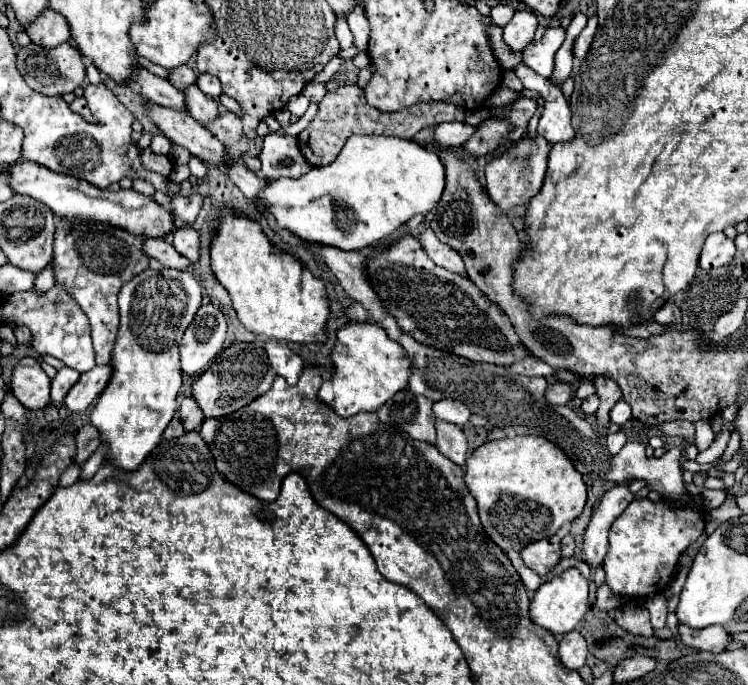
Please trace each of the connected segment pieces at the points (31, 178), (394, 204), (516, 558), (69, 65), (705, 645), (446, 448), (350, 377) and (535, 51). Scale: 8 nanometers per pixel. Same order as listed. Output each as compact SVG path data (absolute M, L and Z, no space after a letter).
M18 161L8 169L12 171L12 189L16 193L30 195L42 201L56 215L70 219L94 219L102 223L112 223L124 227L126 231L132 231L134 235L146 235L146 237L172 235L172 223L174 223L172 215L162 205L154 203L152 197L146 197L134 189L120 189L120 191L96 189L94 185L82 179L72 179L70 175L56 175L46 167L38 167L36 163L24 163L24 161Z
M352 135L332 165L312 167L298 179L270 181L260 193L260 201L280 229L294 233L302 241L360 251L388 237L412 215L426 215L434 209L444 185L444 165L416 141Z
M508 551L508 557L510 557L512 565L516 567L518 575L522 577L524 585L528 587L528 595L532 597L532 595L538 591L538 587L542 585L542 577L540 577L538 573L534 573L530 567L526 567L526 565L524 565L524 561L520 559L520 553L518 553L518 551Z
M30 43L28 47L22 47L18 51L18 71L34 91L38 91L40 95L46 95L46 97L74 91L78 85L82 85L82 81L86 77L82 55L80 55L78 47L74 47L72 43L62 43L56 49L44 49L34 43Z
M684 623L678 625L678 637L684 645L700 651L720 653L726 649L726 645L732 641L730 635L724 631L724 627L706 627L706 629L692 629Z
M438 421L436 431L438 431L436 449L444 457L448 457L450 461L454 461L456 465L460 465L464 469L466 467L466 457L468 457L468 441L466 441L466 435L462 433L462 429L456 427L456 425Z
M350 323L338 329L336 345L332 349L330 359L332 359L332 377L320 387L318 399L332 405L338 411L338 415L344 415L344 417L352 417L360 411L376 411L396 391L406 389L410 367L412 367L406 351L396 341L392 341L378 323Z
M546 29L544 37L540 41L532 41L522 51L522 63L536 71L542 77L550 77L554 69L554 55L560 49L564 41L564 29Z

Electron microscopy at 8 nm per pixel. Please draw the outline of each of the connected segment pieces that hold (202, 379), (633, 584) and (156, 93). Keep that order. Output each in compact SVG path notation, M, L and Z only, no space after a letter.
M234 343L224 349L222 355L212 363L212 367L192 383L192 397L206 417L222 417L246 407L256 397L264 395L272 387L274 379L276 373L268 363L268 355L262 345Z
M634 499L620 517L614 519L610 527L610 549L604 559L604 571L606 571L606 583L614 595L626 595L626 597L652 597L660 593L674 569L676 563L700 535L704 533L704 517L700 509L684 509L684 507L672 507L664 501L650 501L650 499Z
M144 67L132 79L140 85L140 93L146 95L148 99L152 99L156 105L188 113L186 95L182 91L176 91L176 87L172 87L168 79L160 79L160 77L152 75L150 71L146 71Z

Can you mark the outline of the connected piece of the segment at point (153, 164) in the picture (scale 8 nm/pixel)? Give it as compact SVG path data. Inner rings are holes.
M150 149L142 151L142 165L148 167L148 171L156 171L160 175L168 175L172 171L172 161L166 155L154 155Z

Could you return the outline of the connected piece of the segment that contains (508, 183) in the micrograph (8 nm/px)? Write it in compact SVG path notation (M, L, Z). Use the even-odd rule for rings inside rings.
M524 135L520 141L514 143L512 149L498 151L492 157L492 161L488 161L486 191L488 191L490 199L496 201L502 211L508 211L510 207L516 207L516 205L526 205L540 191L544 173L546 173L548 151L550 151L550 143L542 135L536 135L534 139Z

